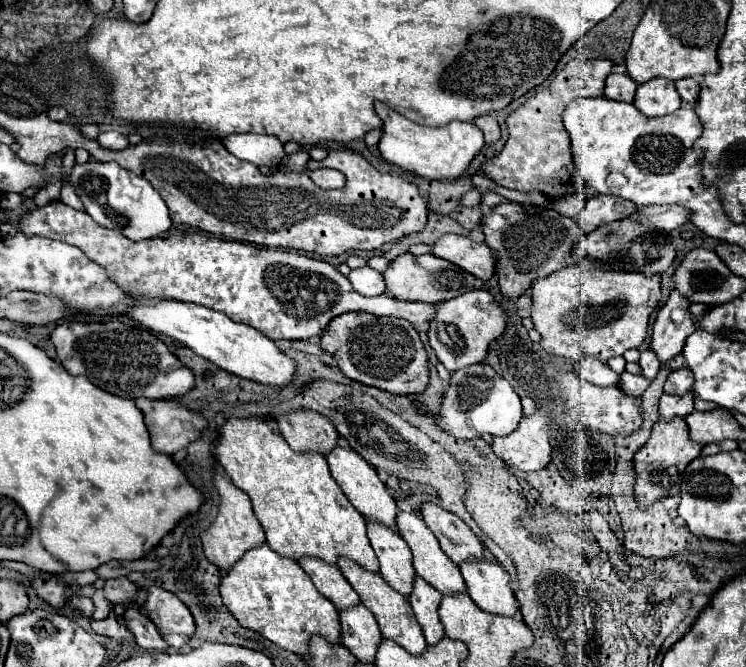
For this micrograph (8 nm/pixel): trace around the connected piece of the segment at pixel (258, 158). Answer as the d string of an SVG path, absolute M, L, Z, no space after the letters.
M234 133L222 139L224 147L238 159L250 161L256 167L276 167L284 157L282 143L272 135L258 133Z

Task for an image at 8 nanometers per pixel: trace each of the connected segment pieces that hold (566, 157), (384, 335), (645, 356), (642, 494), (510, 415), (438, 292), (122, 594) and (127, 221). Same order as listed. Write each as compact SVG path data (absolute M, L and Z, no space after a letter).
M606 59L570 61L548 87L538 89L534 97L508 115L510 137L504 149L482 165L482 171L498 185L516 191L540 191L554 199L566 193L582 193L587 186L582 175L575 171L570 137L562 125L562 109L576 97L602 97L604 81L612 67L614 63Z
M346 313L330 321L322 335L322 349L332 353L342 373L364 385L372 385L396 395L420 393L426 389L428 357L412 323L370 313Z
M646 349L646 351L640 353L640 361L638 361L638 363L640 363L640 367L642 367L642 375L644 375L644 377L650 377L650 379L658 373L658 369L660 369L660 365L662 365L662 363L658 361L658 357L656 357L650 349Z
M672 419L672 421L658 421L652 429L652 435L648 443L636 453L634 457L634 469L636 469L636 479L634 479L634 495L638 501L640 509L648 509L652 503L672 497L680 493L680 483L682 483L682 473L694 457L700 455L700 449L704 445L690 441L688 437L688 427L684 419Z
M476 363L466 369L458 369L450 379L450 387L444 393L440 409L442 429L462 439L480 437L484 433L508 435L518 427L520 417L522 417L520 397L516 395L512 385L486 363Z
M404 253L390 261L390 267L384 273L386 291L402 301L424 301L424 303L442 303L448 299L454 299L466 291L474 289L476 277L466 273L464 269L458 269L450 261L438 259L434 255L420 255L414 257L410 253Z
M116 577L116 579L108 579L102 593L110 603L124 603L128 607L128 601L132 597L136 597L136 585L130 583L126 577Z
M86 161L74 163L70 175L64 183L72 185L76 195L80 197L86 213L102 227L122 233L132 241L152 239L166 233L172 227L170 211L158 191L140 175L118 167L116 163L100 163L100 161Z

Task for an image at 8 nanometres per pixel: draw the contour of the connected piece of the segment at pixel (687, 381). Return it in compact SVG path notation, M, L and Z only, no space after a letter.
M682 367L682 369L676 369L670 373L666 385L664 385L664 393L668 395L684 395L692 389L694 385L694 377L690 373L688 367Z

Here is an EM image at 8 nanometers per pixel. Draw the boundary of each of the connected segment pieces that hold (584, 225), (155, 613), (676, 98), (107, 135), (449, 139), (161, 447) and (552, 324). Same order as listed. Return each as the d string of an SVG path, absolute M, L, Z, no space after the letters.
M594 195L586 199L584 211L580 213L580 217L577 217L576 222L581 230L588 234L604 223L630 217L634 211L636 211L636 205L622 197Z
M156 585L144 587L146 601L140 605L144 613L158 627L162 639L172 647L182 647L194 635L194 619L188 607L174 597L174 593Z
M652 79L638 85L634 107L646 117L662 117L674 113L680 107L680 95L672 81Z
M102 131L96 141L98 141L98 145L108 147L108 149L126 149L130 145L128 137L124 133L116 133L116 131Z
M376 103L376 113L384 121L382 127L382 139L378 143L380 155L390 163L400 167L402 171L414 173L422 179L458 179L470 165L470 161L478 155L478 151L484 147L482 131L474 123L464 121L452 121L444 127L432 129L418 125L414 121L408 121L400 113L392 111L384 103Z
M154 401L152 405L154 409L146 415L144 421L150 431L152 447L158 453L174 455L178 449L198 439L200 431L206 427L206 421L198 413L182 405L170 401Z
M582 261L582 265L568 265L544 279L532 281L532 321L534 329L542 335L540 345L558 357L578 361L584 355L598 357L606 363L610 357L618 357L628 349L636 349L648 333L648 321L652 311L660 303L660 275L646 277L642 273L622 273L602 265L602 261Z

